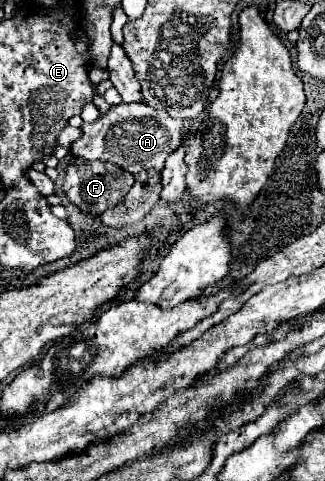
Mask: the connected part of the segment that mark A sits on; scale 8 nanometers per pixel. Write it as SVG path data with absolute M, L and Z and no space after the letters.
M120 103L98 117L94 123L82 125L84 135L70 147L72 155L86 161L116 163L124 171L138 175L140 171L162 171L164 161L184 141L184 121L170 117L166 111L156 111L144 103Z

